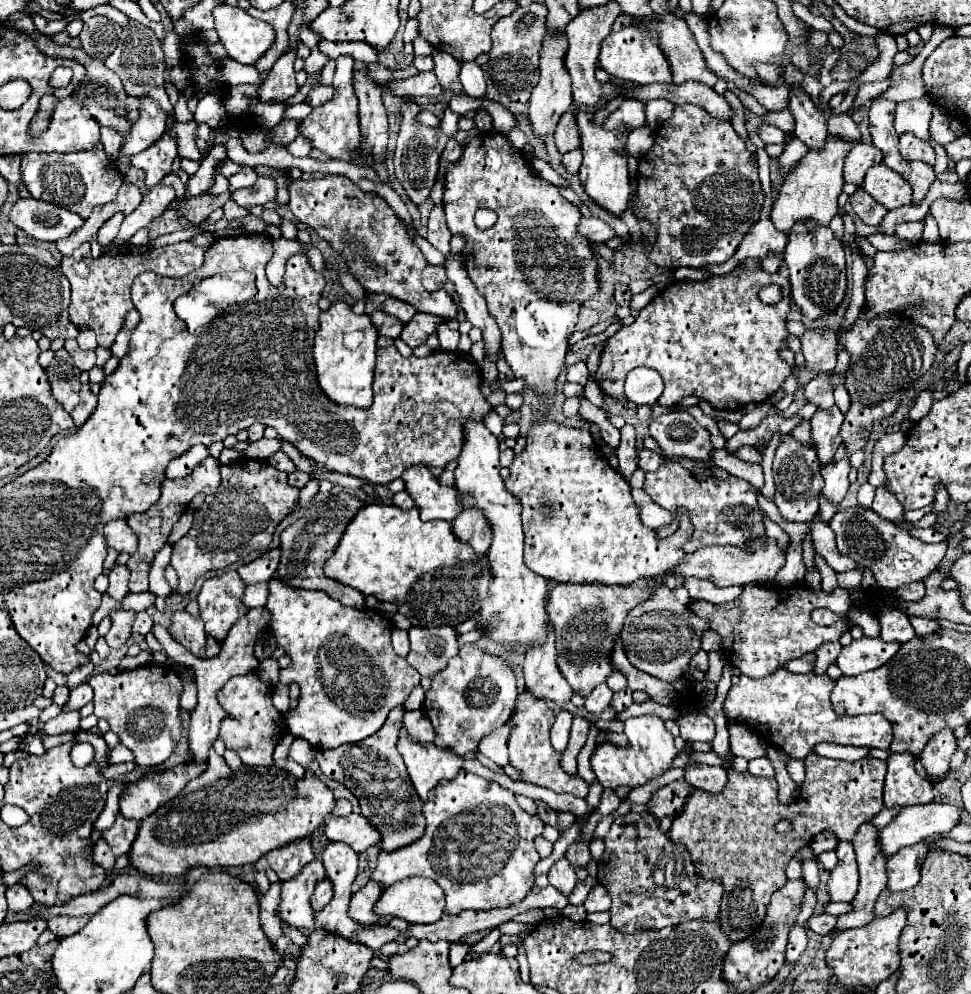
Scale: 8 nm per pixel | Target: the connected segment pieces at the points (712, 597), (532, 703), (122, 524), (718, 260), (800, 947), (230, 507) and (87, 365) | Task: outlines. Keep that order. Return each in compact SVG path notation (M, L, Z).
M683 577L683 587L689 591L689 595L693 599L705 599L711 603L727 603L741 595L741 587L721 589L713 583L709 583L705 579L697 579L697 577Z
M531 691L519 693L515 709L507 721L507 725L511 727L511 735L507 739L509 765L521 775L521 781L525 781L525 783L539 785L539 787L551 789L555 793L571 793L575 797L585 799L589 793L587 781L581 779L579 775L569 775L561 767L561 753L557 749L553 749L553 745L549 741L553 721L555 721L555 713L549 709L545 699L537 699L535 695L531 695Z
M125 519L111 521L107 527L103 527L103 535L107 539L107 545L117 549L119 553L133 553L137 549L137 535L133 535L131 527Z
M675 105L673 117L657 129L653 147L639 159L637 217L647 217L659 225L657 243L645 247L647 257L659 267L677 269L725 263L735 255L747 231L759 221L763 201L765 193L761 189L753 153L747 151L731 123L713 119L707 111L701 111L701 107Z
M793 925L793 931L789 933L787 959L785 959L785 961L787 961L789 965L797 965L801 953L805 951L805 947L807 947L807 935L805 935L805 929L799 927L799 925Z
M239 459L237 463L229 467L221 467L221 489L215 495L207 495L203 505L195 511L193 525L185 537L181 537L173 545L173 555L171 555L171 567L179 575L179 587L177 593L189 595L193 591L195 579L211 569L223 569L243 557L247 557L255 549L265 549L275 533L275 527L281 523L283 517L293 513L293 509L299 503L299 489L291 487L287 483L287 473L277 471L271 467L267 461L261 459Z
M67 339L65 341L65 349L69 351L69 355L73 357L75 365L81 371L91 371L95 367L95 351L81 351L75 339Z

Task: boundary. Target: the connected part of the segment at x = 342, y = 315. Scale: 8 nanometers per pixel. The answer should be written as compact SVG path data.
M333 301L327 311L321 313L321 327L315 335L315 369L317 381L325 395L335 403L355 405L355 407L371 407L373 403L373 373L375 373L375 351L377 351L379 331L371 323L367 313L357 315L349 303Z

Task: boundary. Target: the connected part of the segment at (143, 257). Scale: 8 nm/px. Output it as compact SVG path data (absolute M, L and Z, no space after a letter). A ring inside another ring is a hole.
M181 241L175 245L165 245L159 249L151 247L151 251L143 251L141 247L127 243L127 245L111 247L107 253L93 259L89 243L79 245L71 255L63 255L61 259L61 269L71 283L69 317L73 325L79 329L83 327L93 329L97 335L99 347L111 347L115 343L117 333L125 325L127 311L133 309L133 303L131 303L133 279L143 271L153 271L153 273L169 275L169 277L185 277L203 265L205 251L209 247L211 245L199 247L191 241Z

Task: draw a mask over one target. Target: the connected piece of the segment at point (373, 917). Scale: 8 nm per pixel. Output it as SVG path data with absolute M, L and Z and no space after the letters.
M369 881L361 891L353 893L349 915L359 923L377 923L381 917L375 913L375 903L383 893L383 885L377 881Z

